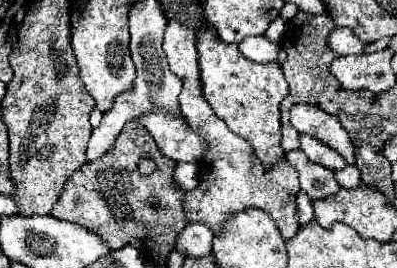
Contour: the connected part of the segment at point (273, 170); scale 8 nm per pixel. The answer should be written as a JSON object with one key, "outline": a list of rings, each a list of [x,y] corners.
{"outline":[[[170,19],[166,33],[164,33],[164,53],[168,57],[170,69],[182,79],[182,93],[180,93],[180,111],[208,139],[208,151],[204,159],[200,161],[200,183],[196,189],[186,193],[184,199],[184,215],[186,219],[198,221],[208,225],[214,233],[220,233],[220,223],[224,219],[232,217],[238,211],[244,211],[248,207],[256,207],[262,211],[268,211],[280,229],[282,237],[288,241],[292,235],[296,235],[298,223],[298,205],[296,197],[300,193],[298,175],[296,169],[282,157],[274,167],[266,167],[260,163],[260,159],[254,155],[250,143],[236,133],[232,133],[226,123],[212,111],[208,101],[202,95],[202,83],[198,73],[198,53],[196,53],[196,33],[192,27],[184,25],[180,19]]]}

